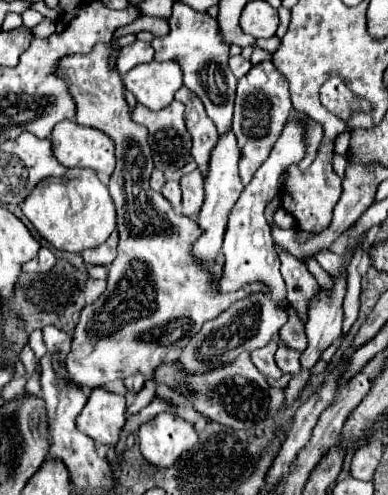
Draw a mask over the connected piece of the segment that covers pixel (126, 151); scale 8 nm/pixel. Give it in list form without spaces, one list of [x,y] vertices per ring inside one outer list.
[[[125,35],[111,43],[99,43],[91,53],[61,57],[55,67],[55,75],[65,81],[77,105],[77,123],[109,135],[115,141],[117,155],[109,193],[117,207],[119,255],[109,269],[105,293],[81,311],[65,367],[55,363],[59,377],[67,377],[83,387],[99,387],[135,375],[137,371],[151,377],[151,369],[171,349],[183,349],[199,333],[203,323],[219,317],[235,301],[251,293],[267,293],[267,285],[263,283],[247,283],[235,293],[221,293],[211,267],[197,265],[191,253],[203,229],[193,219],[175,213],[161,193],[149,189],[153,159],[147,145],[147,129],[131,121],[121,75],[109,65],[111,49],[121,49],[133,41],[135,35]]]

